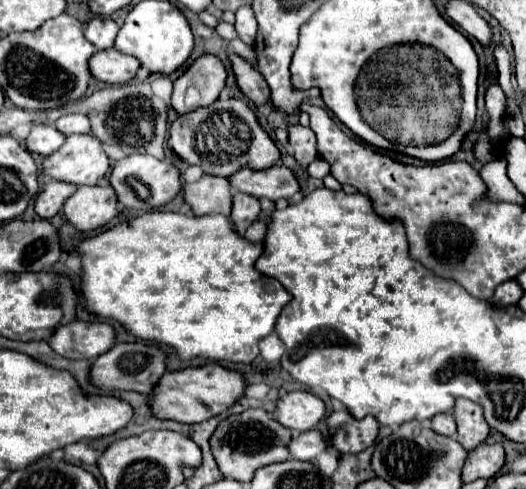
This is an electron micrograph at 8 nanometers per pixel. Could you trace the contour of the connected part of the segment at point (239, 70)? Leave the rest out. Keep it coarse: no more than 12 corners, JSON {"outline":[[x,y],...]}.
{"outline":[[229,54],[241,92],[255,104],[269,102],[269,86],[241,56]]}

